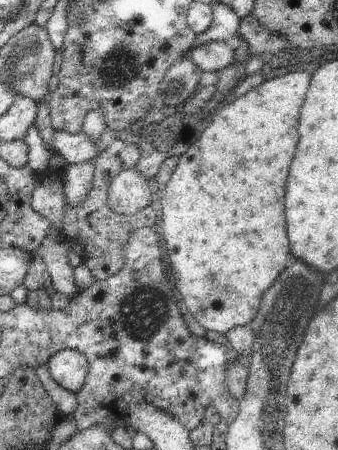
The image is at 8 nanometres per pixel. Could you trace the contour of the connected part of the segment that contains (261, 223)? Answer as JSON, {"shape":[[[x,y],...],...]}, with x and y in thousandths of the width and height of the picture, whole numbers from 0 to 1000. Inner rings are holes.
{"shape":[[[864,160],[834,169],[820,169],[802,178],[775,180],[760,196],[737,200],[683,229],[663,227],[660,240],[645,244],[609,278],[607,289],[530,349],[530,364],[518,371],[488,422],[470,440],[476,458],[476,480],[470,482],[467,518],[479,529],[479,553],[491,567],[497,587],[515,618],[515,642],[527,658],[541,660],[553,689],[571,698],[571,707],[595,718],[609,736],[639,736],[651,742],[672,742],[695,724],[737,724],[769,682],[772,664],[799,636],[843,596],[852,593],[861,571],[855,533],[849,533],[849,498],[843,498],[843,404],[849,404],[849,382],[855,382],[861,358],[867,356],[879,318],[885,316],[885,260],[888,240],[902,222],[911,191],[923,171],[923,160]]]}

